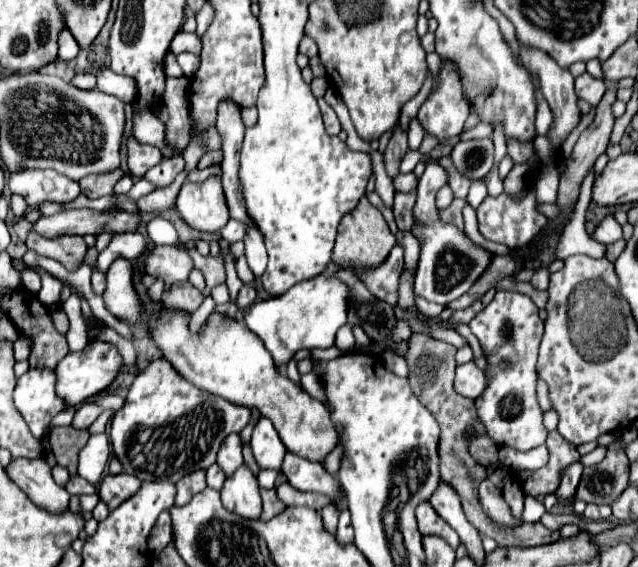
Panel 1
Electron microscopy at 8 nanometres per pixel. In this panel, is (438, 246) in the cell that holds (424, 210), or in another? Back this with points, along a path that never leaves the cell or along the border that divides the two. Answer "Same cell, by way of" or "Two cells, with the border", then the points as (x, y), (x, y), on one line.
Same cell, by way of (437, 228)

